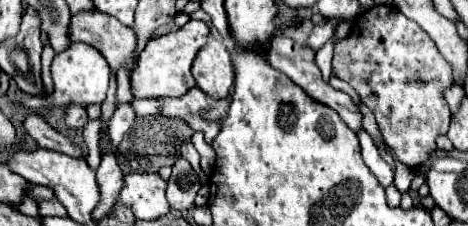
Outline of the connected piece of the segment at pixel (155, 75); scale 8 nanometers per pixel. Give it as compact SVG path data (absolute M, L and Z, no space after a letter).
M190 19L176 33L168 33L168 35L148 41L144 51L138 55L136 65L130 71L130 85L132 85L134 99L182 97L188 89L192 89L196 83L190 73L190 65L192 65L196 53L200 51L200 47L206 45L208 35L210 35L210 29L206 27L206 23Z

